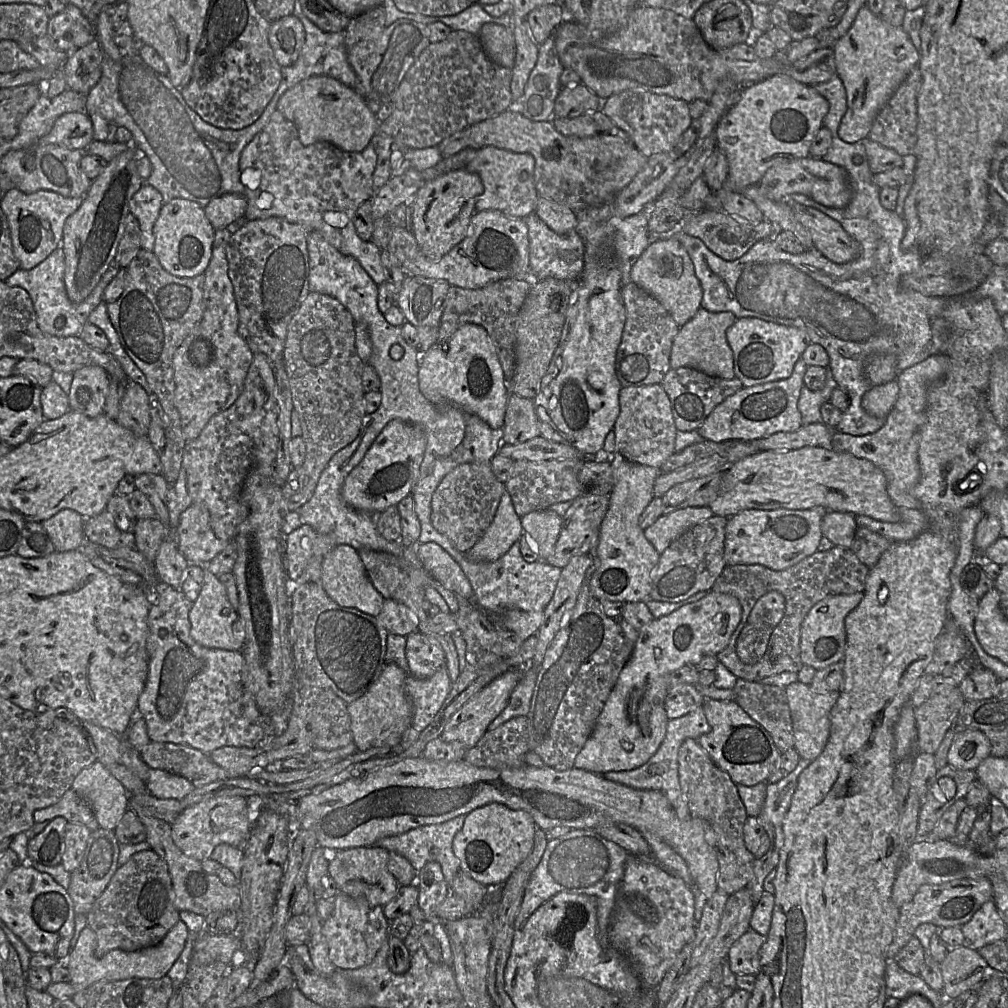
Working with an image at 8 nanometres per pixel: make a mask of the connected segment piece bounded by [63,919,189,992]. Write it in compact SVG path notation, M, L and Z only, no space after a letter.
M180 919L166 934L163 940L151 947L137 951L114 949L102 957L95 955L98 939L94 930L86 926L80 933L74 948L63 961L69 971L70 984L75 992L81 991L99 981L118 981L129 978L159 979L168 971L184 949L189 928Z

